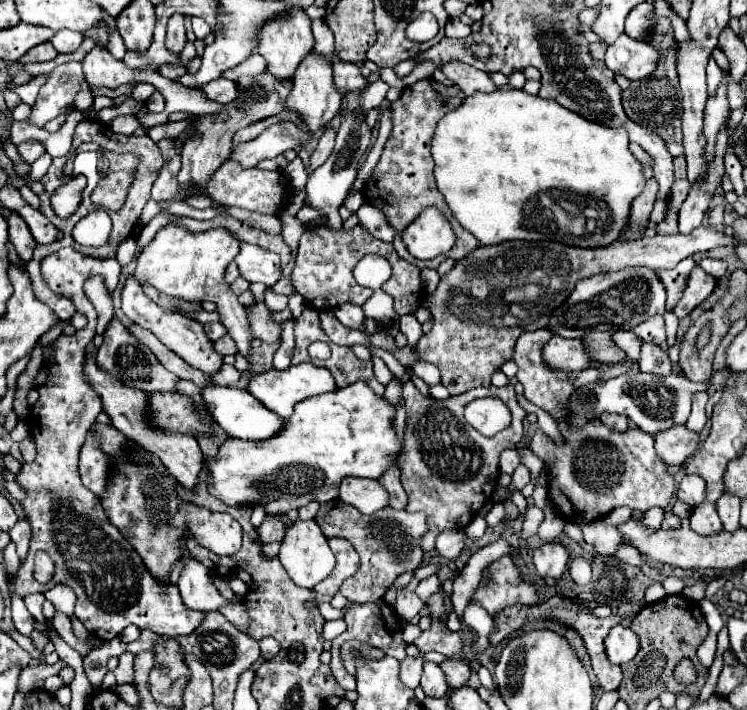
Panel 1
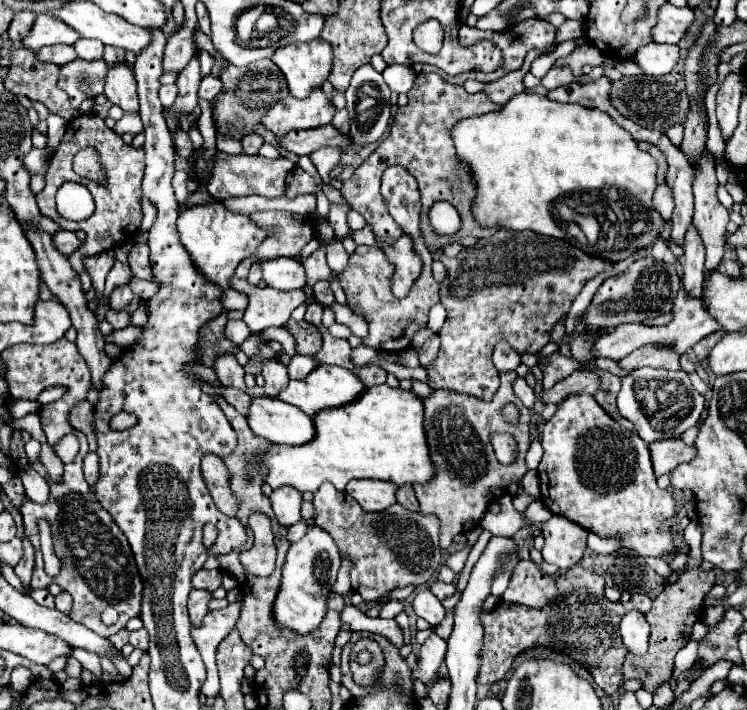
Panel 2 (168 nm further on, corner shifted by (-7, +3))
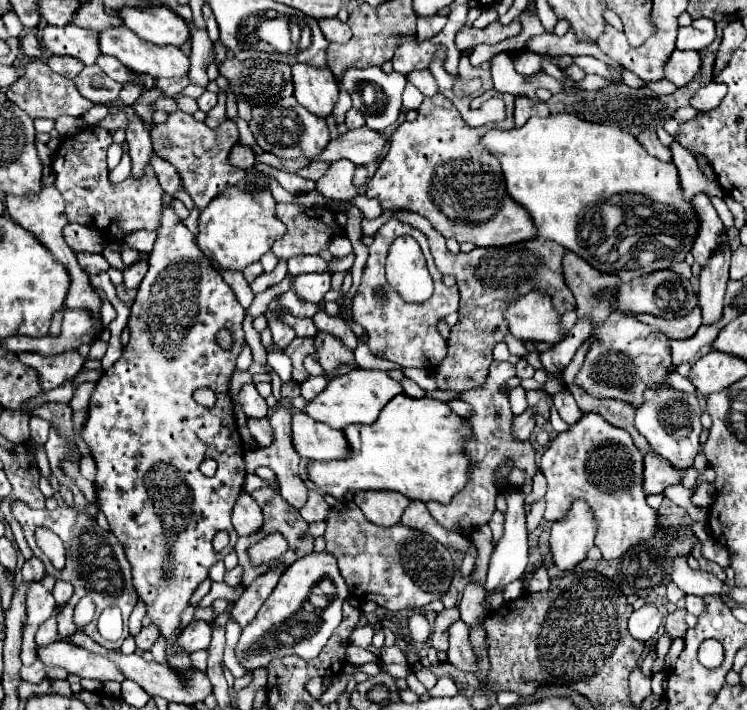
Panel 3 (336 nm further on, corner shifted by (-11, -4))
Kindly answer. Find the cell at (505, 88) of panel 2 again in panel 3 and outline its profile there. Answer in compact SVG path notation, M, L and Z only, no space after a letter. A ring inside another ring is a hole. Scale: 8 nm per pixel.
M517 97L515 101L515 125L523 127L527 123L529 117L539 115L539 117L549 117L551 111L545 103L535 103L529 97Z

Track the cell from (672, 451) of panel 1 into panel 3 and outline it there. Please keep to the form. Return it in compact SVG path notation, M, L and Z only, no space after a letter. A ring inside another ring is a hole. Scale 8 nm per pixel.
M645 455L645 467L643 467L643 493L645 495L659 495L665 487L679 483L679 471L677 467L671 467L663 457L657 455Z

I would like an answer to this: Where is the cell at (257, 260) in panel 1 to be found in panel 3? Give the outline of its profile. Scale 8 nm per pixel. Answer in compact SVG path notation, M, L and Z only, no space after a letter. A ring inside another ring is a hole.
M303 273L295 277L293 291L309 303L321 303L325 293L331 289L331 273Z

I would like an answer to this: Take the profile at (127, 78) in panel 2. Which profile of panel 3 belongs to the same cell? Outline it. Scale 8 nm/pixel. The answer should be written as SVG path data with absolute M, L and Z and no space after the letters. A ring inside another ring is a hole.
M123 109L129 117L129 127L127 127L127 145L129 145L129 157L131 157L131 177L141 179L145 175L145 167L151 163L151 137L149 131L143 127L139 115L131 109Z

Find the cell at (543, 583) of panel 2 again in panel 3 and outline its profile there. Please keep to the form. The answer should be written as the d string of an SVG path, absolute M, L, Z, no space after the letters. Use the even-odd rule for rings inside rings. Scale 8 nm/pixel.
M541 567L529 581L529 591L531 593L539 593L539 591L547 591L549 587L549 573L547 573L547 567Z

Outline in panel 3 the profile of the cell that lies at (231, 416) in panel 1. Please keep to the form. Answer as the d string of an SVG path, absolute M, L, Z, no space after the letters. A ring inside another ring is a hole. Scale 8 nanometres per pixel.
M305 413L293 415L291 423L293 423L293 445L301 457L315 461L349 457L349 445L343 431L323 425Z

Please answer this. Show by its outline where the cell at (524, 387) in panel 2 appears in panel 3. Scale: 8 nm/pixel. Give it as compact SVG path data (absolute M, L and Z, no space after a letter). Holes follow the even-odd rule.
M515 387L509 393L509 403L511 403L511 411L515 415L521 415L527 409L527 397L525 397L525 389L523 387Z

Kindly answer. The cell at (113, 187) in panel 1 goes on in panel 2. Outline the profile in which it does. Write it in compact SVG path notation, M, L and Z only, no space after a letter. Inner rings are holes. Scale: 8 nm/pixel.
M83 148L81 152L75 154L73 158L73 172L77 172L79 176L85 176L89 180L95 182L105 182L105 172L101 168L101 160L99 160L99 152L95 148Z

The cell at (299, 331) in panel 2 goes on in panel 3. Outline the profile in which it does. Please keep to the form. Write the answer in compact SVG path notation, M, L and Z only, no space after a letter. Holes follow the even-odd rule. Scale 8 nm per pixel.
M319 333L315 337L315 347L317 347L317 355L319 355L319 363L325 371L331 371L335 373L339 367L343 365L351 365L351 367L357 367L355 365L355 355L349 347L345 347L337 337L333 335L325 335L325 333Z

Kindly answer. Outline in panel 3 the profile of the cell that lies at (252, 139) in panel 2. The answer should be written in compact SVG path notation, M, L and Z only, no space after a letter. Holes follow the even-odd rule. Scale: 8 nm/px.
M237 143L237 145L231 149L231 153L229 153L229 163L231 163L233 167L239 167L239 169L249 171L249 169L253 167L253 163L255 163L255 153L253 153L249 147Z

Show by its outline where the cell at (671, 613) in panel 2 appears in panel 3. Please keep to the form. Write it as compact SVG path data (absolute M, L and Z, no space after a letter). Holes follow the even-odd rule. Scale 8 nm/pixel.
M677 609L673 615L665 617L665 631L675 639L675 637L683 637L687 631L687 623L685 623L685 609Z

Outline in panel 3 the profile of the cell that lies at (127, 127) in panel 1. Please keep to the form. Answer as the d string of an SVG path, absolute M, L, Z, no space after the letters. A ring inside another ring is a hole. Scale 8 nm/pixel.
M191 25L191 71L189 71L189 81L201 87L207 87L207 65L215 61L215 51L213 51L213 41L207 35L207 29L201 29L197 25Z

